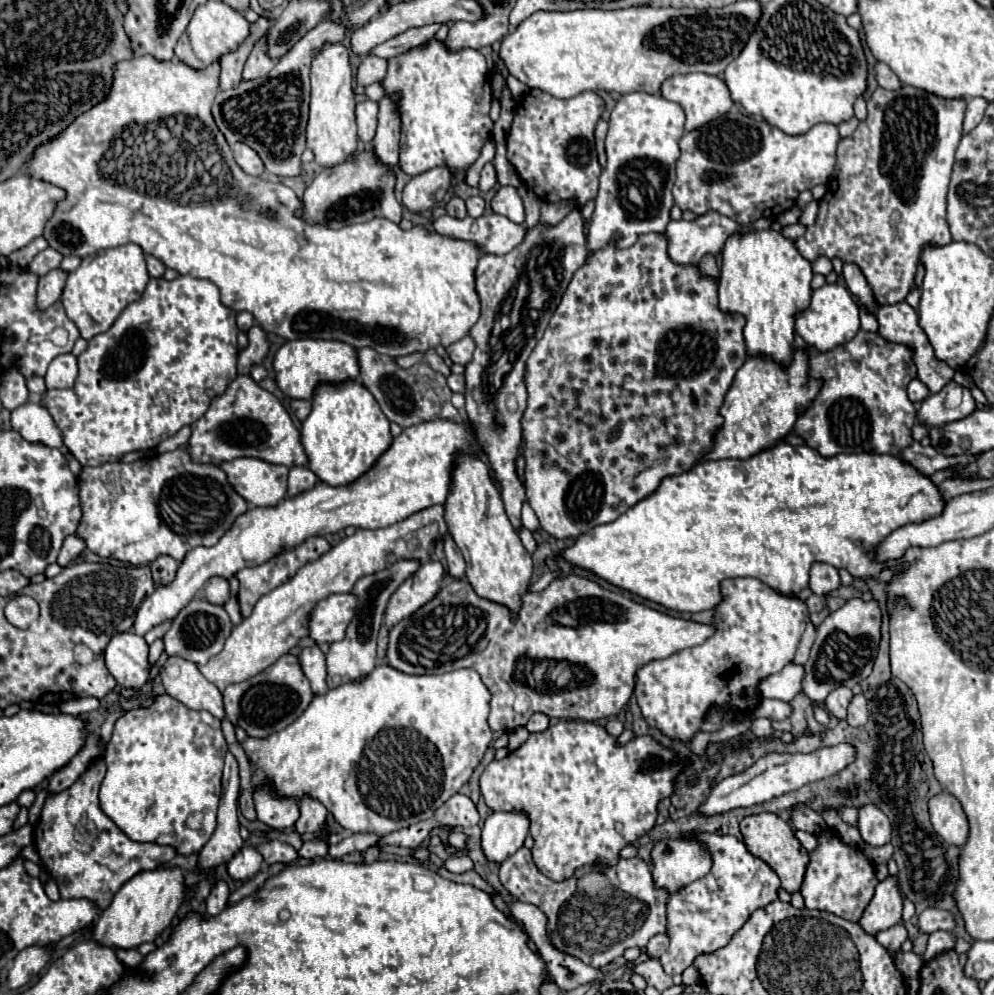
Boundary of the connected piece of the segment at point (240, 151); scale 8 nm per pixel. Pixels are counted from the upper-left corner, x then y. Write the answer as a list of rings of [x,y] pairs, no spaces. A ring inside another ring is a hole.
[[[234,143],[232,151],[234,151],[236,163],[248,175],[264,175],[264,163],[262,163],[262,159],[258,157],[258,153],[252,147],[248,147],[246,143]]]

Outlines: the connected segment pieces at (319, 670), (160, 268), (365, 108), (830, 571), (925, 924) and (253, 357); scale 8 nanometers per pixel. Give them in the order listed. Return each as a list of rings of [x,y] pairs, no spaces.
[[[318,645],[304,647],[298,655],[298,663],[302,667],[302,673],[310,681],[314,695],[326,693],[328,691],[328,687],[326,687],[326,657],[318,649]]]
[[[148,255],[148,257],[146,257],[146,263],[148,263],[148,273],[150,273],[150,277],[162,277],[162,275],[164,275],[166,265],[164,265],[160,259]]]
[[[362,101],[356,105],[356,123],[358,123],[358,137],[364,143],[372,143],[374,129],[378,117],[378,103]]]
[[[814,563],[810,567],[810,589],[816,595],[828,595],[840,587],[838,569],[828,563]]]
[[[928,907],[918,915],[918,931],[920,933],[934,933],[934,931],[952,931],[954,919],[948,911]]]
[[[254,325],[248,331],[248,347],[238,355],[238,375],[248,375],[254,363],[262,363],[268,353],[268,347],[270,343],[266,339],[266,333],[258,325]]]

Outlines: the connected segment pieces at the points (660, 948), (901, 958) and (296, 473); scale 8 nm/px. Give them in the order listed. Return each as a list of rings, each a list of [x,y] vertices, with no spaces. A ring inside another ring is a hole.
[[[654,935],[646,945],[646,955],[652,959],[658,959],[668,949],[668,937],[666,935]]]
[[[898,951],[896,955],[894,955],[894,965],[898,967],[898,971],[904,975],[904,977],[918,977],[918,973],[920,973],[920,969],[922,969],[922,965],[924,965],[924,961],[916,955],[916,953],[902,953],[902,951]]]
[[[304,465],[304,467],[292,467],[288,475],[288,495],[294,497],[306,489],[312,489],[316,485],[318,477]]]

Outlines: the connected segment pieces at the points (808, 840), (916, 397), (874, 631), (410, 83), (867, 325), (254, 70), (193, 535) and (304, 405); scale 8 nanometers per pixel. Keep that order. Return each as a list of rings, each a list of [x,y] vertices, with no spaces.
[[[794,830],[794,835],[807,851],[814,850],[818,845],[815,835],[801,830]]]
[[[914,379],[914,381],[908,385],[908,397],[910,397],[912,403],[924,401],[928,395],[930,395],[930,391],[928,391],[928,387],[926,387],[920,379]]]
[[[860,597],[848,599],[838,611],[832,611],[822,621],[810,651],[810,659],[804,665],[806,667],[804,693],[808,695],[810,701],[814,703],[824,701],[830,689],[836,689],[838,685],[854,687],[872,673],[874,655],[878,653],[880,645],[880,627],[882,627],[882,611],[878,603],[874,599],[864,601]]]
[[[430,39],[426,45],[412,47],[406,53],[388,59],[386,77],[380,81],[384,95],[398,97],[396,113],[400,117],[400,169],[408,175],[420,175],[436,165],[448,165],[452,173],[468,169],[480,155],[486,137],[492,131],[490,105],[492,83],[486,59],[476,49],[450,51],[442,41]]]
[[[865,307],[859,310],[861,329],[867,332],[878,332],[878,322],[875,315],[872,315]]]
[[[262,39],[250,53],[244,71],[242,71],[242,79],[250,81],[250,79],[258,79],[266,73],[270,73],[270,69],[274,67],[274,61],[270,61],[270,57],[266,57],[266,41]]]
[[[186,445],[132,463],[116,461],[98,467],[82,467],[78,481],[82,519],[76,535],[84,539],[86,547],[98,557],[116,557],[130,565],[150,565],[160,555],[170,555],[176,561],[182,561],[182,557],[198,545],[216,545],[222,533],[230,529],[234,517],[248,509],[248,503],[234,493],[222,469],[192,461]]]
[[[292,401],[290,407],[292,407],[292,413],[294,413],[300,421],[304,421],[304,419],[308,417],[310,409],[312,409],[312,403],[310,403],[310,401]]]

